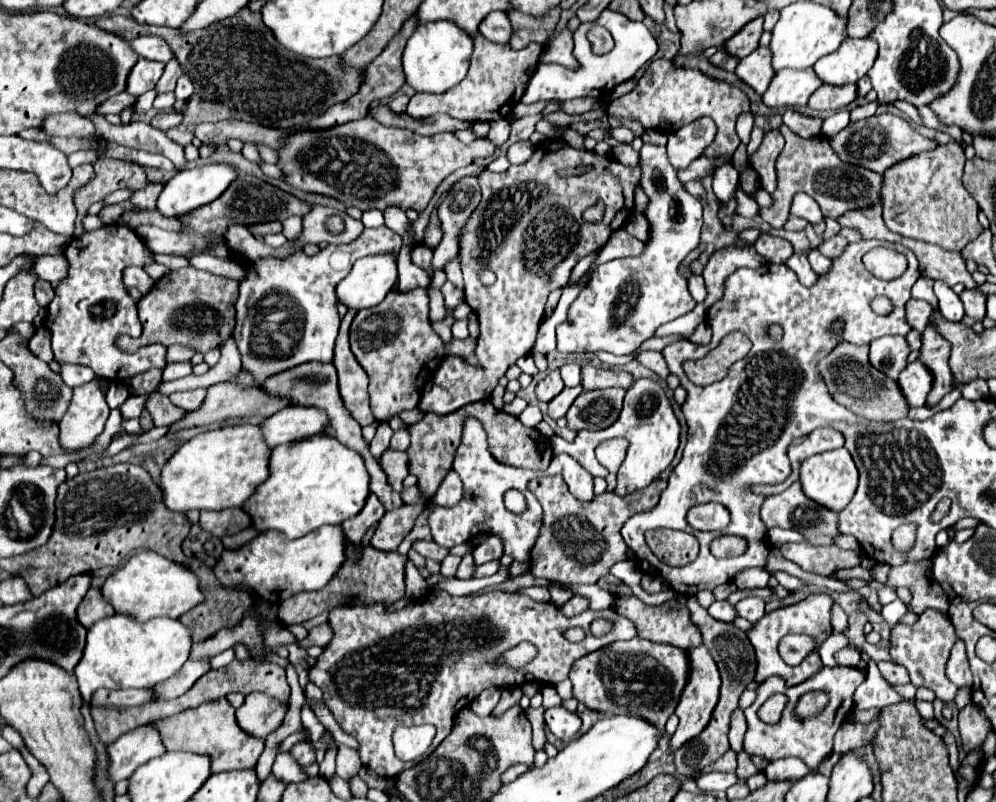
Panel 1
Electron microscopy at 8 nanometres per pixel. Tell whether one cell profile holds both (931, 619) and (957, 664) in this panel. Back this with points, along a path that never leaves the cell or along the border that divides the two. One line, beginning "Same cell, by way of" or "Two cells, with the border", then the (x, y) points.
Two cells, with the border (958, 639), (953, 644), (946, 663), (946, 675), (953, 684), (960, 688)

